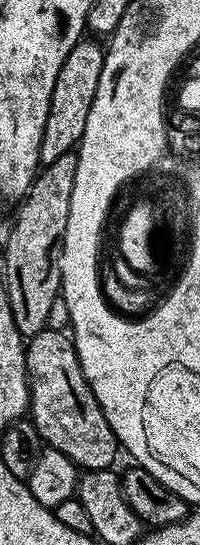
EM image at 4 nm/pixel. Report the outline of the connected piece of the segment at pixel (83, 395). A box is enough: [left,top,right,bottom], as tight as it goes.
[26,327,120,472]

